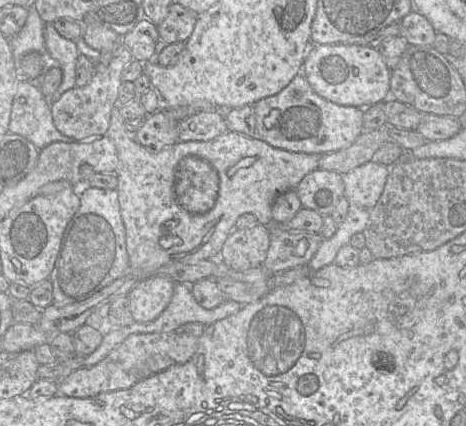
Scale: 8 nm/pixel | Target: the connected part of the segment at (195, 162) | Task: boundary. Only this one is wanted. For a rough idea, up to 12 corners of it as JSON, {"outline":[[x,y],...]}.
{"outline":[[233,131],[151,151],[106,135],[138,282],[220,260],[243,214],[321,156]]}

